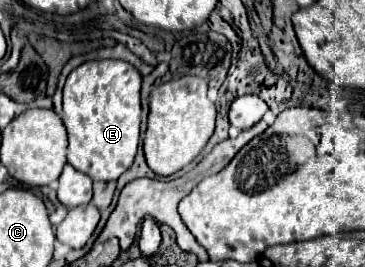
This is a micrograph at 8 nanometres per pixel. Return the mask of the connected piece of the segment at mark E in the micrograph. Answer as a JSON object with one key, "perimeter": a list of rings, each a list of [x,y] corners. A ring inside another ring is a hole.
{"perimeter":[[[91,60],[77,66],[63,88],[63,124],[69,136],[67,162],[79,172],[85,172],[93,180],[117,180],[137,154],[141,134],[141,72],[125,60]]]}

